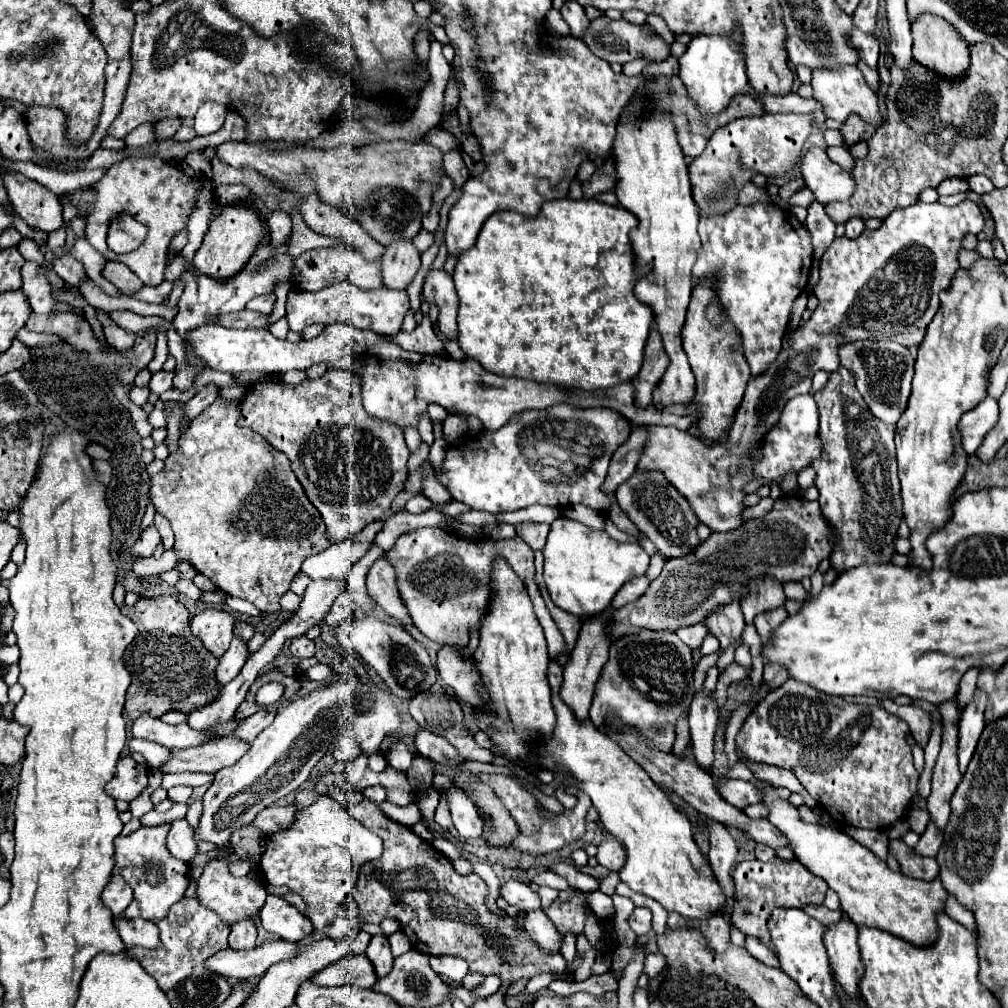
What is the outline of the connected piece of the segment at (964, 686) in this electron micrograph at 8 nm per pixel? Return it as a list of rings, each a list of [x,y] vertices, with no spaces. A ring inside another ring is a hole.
[[[970,668],[970,670],[962,676],[962,680],[960,680],[960,706],[966,706],[966,704],[972,702],[978,674],[980,674],[978,668]]]

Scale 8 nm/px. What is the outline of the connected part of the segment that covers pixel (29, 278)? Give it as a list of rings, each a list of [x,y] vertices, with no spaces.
[[[26,261],[21,268],[22,290],[26,294],[32,310],[36,313],[49,313],[56,304],[51,286],[40,271],[38,264]]]

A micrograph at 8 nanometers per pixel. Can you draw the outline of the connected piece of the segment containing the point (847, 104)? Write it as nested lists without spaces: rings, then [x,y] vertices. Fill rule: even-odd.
[[[840,64],[836,68],[822,68],[822,70],[812,70],[812,88],[814,88],[814,100],[818,100],[824,106],[824,114],[834,120],[846,120],[848,114],[858,112],[864,120],[870,124],[880,126],[882,116],[878,112],[878,102],[876,94],[872,88],[864,82],[862,72],[856,66],[850,64]]]

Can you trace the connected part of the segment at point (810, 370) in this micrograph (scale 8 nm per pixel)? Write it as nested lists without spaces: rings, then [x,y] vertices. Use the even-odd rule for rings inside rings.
[[[964,200],[956,206],[944,204],[926,204],[916,202],[904,210],[892,212],[888,220],[878,230],[864,230],[858,238],[850,240],[846,236],[834,238],[820,262],[820,282],[814,286],[814,296],[818,298],[818,308],[812,312],[808,322],[802,322],[794,334],[794,344],[788,350],[782,350],[772,368],[764,372],[764,376],[750,378],[746,386],[746,394],[742,406],[736,412],[736,420],[732,430],[728,432],[726,442],[720,444],[700,444],[692,434],[682,432],[674,426],[652,426],[652,444],[648,444],[648,452],[644,452],[644,460],[640,460],[640,468],[662,468],[668,480],[688,496],[696,516],[712,528],[712,532],[730,532],[740,528],[746,520],[742,518],[744,506],[744,486],[754,480],[754,464],[762,460],[762,442],[764,436],[776,426],[780,420],[780,412],[792,396],[808,394],[812,386],[812,376],[818,370],[834,372],[840,366],[836,356],[836,344],[848,340],[892,340],[904,346],[916,346],[922,342],[928,324],[940,310],[940,292],[944,292],[954,274],[958,272],[958,252],[962,250],[962,240],[966,234],[980,234],[986,226],[982,210],[972,200]]]

